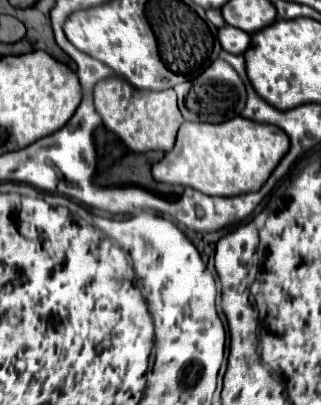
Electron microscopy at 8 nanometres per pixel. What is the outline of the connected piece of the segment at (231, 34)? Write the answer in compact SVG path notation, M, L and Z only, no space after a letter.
M223 26L223 28L219 28L219 42L221 42L221 46L223 46L225 52L243 54L245 48L249 48L251 38L249 38L247 32L243 32L243 30L239 30L239 28Z

